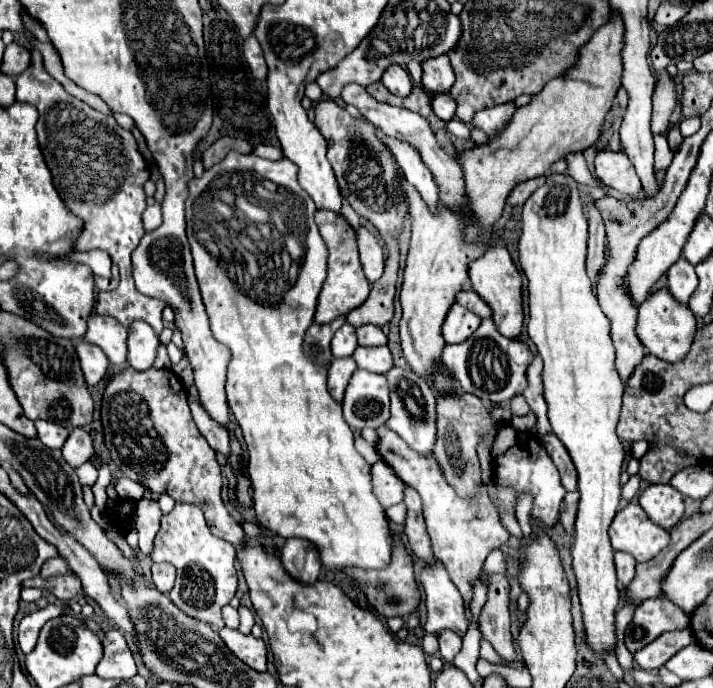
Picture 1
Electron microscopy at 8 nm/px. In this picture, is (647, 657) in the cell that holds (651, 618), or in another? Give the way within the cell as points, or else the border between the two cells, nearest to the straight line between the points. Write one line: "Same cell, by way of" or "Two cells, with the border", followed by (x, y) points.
Two cells, with the border (634, 654), (639, 649), (645, 647), (645, 645), (650, 645), (651, 641), (654, 641), (661, 633), (686, 628)

